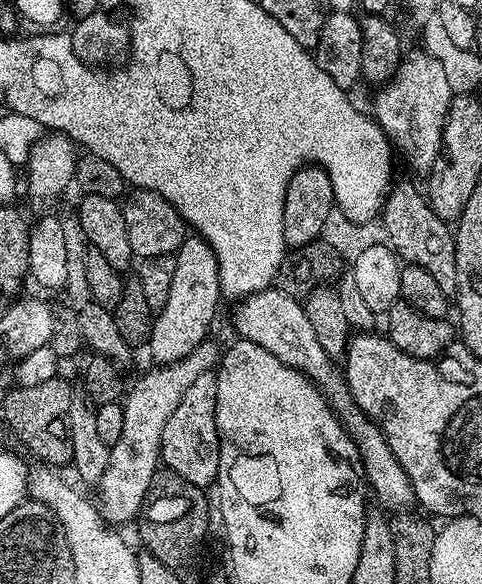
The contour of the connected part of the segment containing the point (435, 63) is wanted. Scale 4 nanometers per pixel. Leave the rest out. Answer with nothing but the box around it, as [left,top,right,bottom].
[373,49,452,172]

